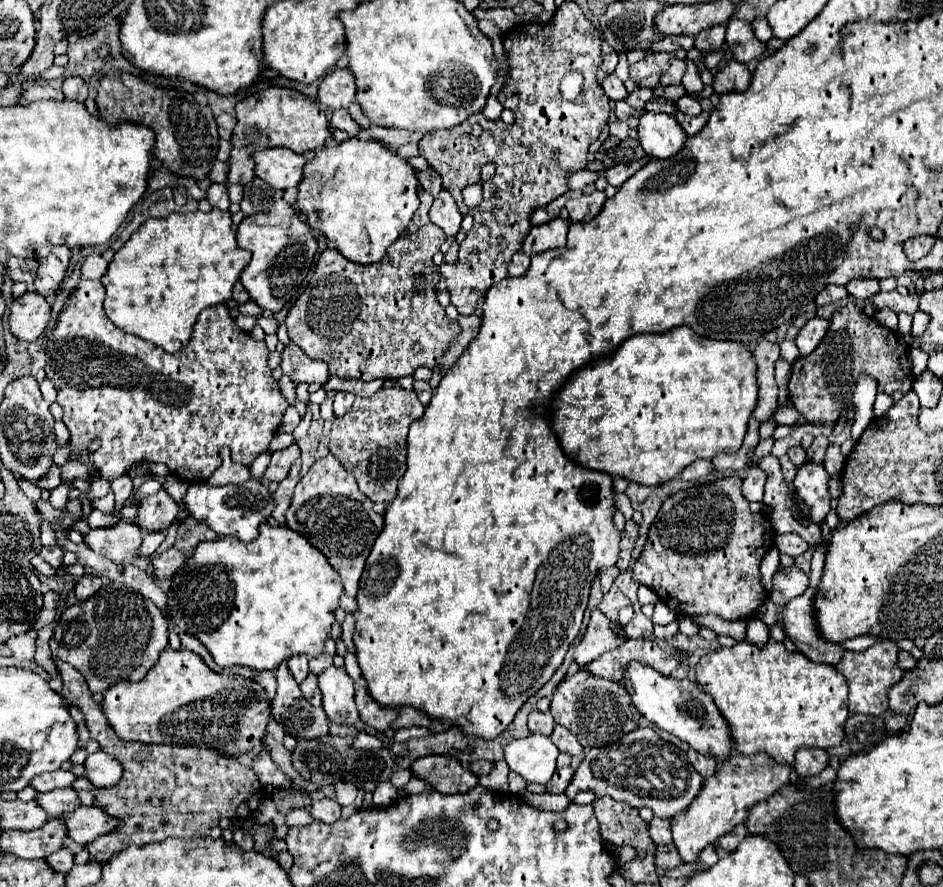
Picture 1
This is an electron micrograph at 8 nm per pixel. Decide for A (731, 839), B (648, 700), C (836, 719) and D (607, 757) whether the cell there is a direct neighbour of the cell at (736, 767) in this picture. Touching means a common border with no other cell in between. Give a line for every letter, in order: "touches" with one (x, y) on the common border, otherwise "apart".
A: touches (728, 831)
B: touches (727, 758)
C: touches (771, 757)
D: touches (691, 801)

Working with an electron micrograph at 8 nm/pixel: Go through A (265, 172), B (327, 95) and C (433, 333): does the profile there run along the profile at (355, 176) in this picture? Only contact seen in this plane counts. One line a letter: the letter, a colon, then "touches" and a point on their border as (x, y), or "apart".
A: touches (302, 174)
B: apart
C: touches (370, 263)

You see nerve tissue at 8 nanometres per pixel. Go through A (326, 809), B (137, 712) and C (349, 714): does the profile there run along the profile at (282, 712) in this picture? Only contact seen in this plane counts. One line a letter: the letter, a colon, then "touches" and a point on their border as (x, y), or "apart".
A: apart
B: touches (270, 709)
C: touches (325, 713)

